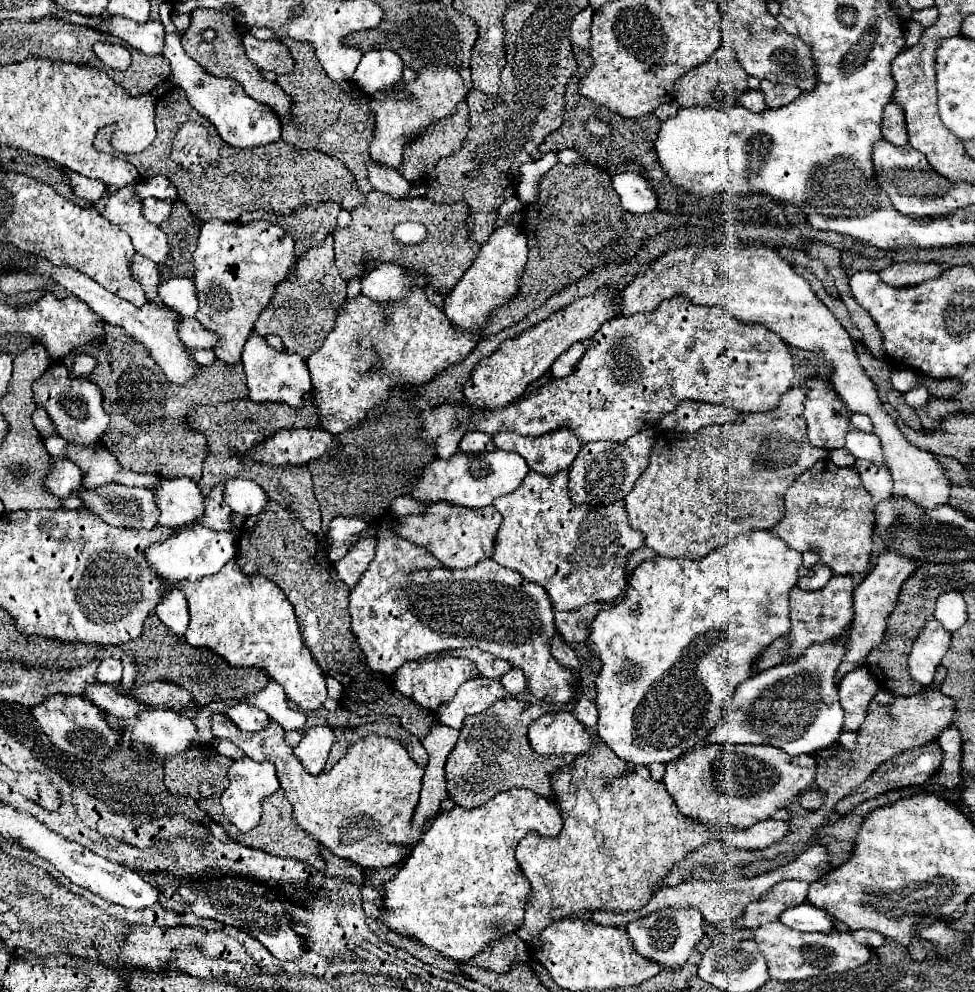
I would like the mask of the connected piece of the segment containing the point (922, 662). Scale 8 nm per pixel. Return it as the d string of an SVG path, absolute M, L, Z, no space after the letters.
M930 620L924 626L924 630L918 634L918 638L912 646L912 654L908 658L908 668L916 682L920 682L924 686L932 684L934 672L936 672L940 660L944 658L944 654L948 652L950 640L952 640L952 634L938 620Z

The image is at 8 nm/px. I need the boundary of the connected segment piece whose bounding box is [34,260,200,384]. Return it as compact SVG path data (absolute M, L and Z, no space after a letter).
M46 260L38 262L38 268L34 268L34 274L50 274L60 286L64 286L72 296L80 298L82 302L86 302L104 322L114 324L114 326L122 326L134 340L142 342L148 352L152 354L154 362L164 370L164 374L168 376L170 382L174 384L186 384L190 378L196 376L196 370L200 368L200 364L184 350L184 344L178 340L176 328L176 312L170 310L168 306L152 306L150 302L146 302L144 308L136 310L132 304L128 304L126 300L120 300L116 294L104 290L100 284L96 284L92 278L84 278L84 274L76 272L76 270L66 270L66 268L56 268L52 264L46 264Z

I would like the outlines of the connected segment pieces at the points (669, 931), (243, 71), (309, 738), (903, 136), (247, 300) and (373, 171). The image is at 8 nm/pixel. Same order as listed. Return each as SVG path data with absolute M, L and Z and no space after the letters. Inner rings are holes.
M688 906L686 908L664 908L642 920L630 922L626 930L632 936L632 942L634 942L634 948L638 954L642 954L666 968L680 968L682 964L686 964L692 958L694 946L702 940L704 918L702 918L700 910L696 910L696 908L688 908Z
M194 10L190 16L190 28L182 36L182 46L184 46L186 54L192 56L204 70L208 70L214 76L236 80L254 100L270 106L280 118L288 118L288 110L292 106L290 96L278 84L266 80L260 74L260 70L246 58L242 40L236 36L236 24L232 18L228 18L228 14L218 12L218 10ZM206 28L212 28L216 32L216 38L212 42L202 40L202 30L206 30Z
M314 726L314 728L306 730L302 742L298 746L294 746L294 754L300 758L300 762L304 764L304 768L310 774L320 774L328 760L332 742L334 742L332 728Z
M890 102L890 104L884 108L882 132L884 132L884 140L890 142L890 144L894 144L894 146L906 146L906 144L908 144L904 110L902 110L896 102Z
M210 220L202 226L198 250L194 252L194 284L200 300L196 320L206 330L218 334L219 341L213 348L217 359L228 366L240 362L242 346L248 334L252 334L260 310L274 298L276 286L290 274L294 262L294 242L276 224L250 222L240 226Z
M370 160L366 170L368 170L368 180L376 190L390 194L392 198L408 198L410 182L406 182L398 170L378 164L376 160Z

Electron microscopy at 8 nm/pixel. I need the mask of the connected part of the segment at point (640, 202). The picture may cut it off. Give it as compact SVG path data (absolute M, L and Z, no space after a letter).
M624 172L612 177L612 184L622 206L628 212L652 212L658 208L658 198L652 186L636 172Z

